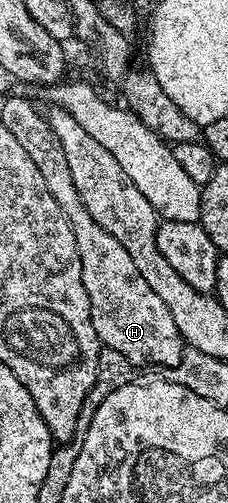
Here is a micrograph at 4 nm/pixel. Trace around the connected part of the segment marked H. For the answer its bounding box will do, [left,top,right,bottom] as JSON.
[31,143,186,367]

